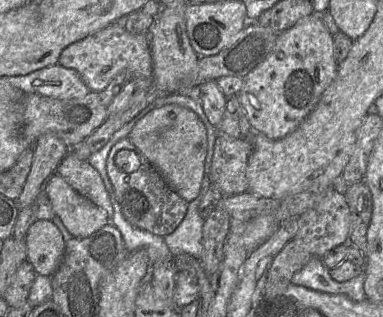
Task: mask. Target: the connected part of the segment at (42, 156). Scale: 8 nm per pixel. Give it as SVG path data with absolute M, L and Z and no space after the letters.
M53 132L42 134L33 146L33 160L23 191L17 203L20 208L31 206L43 192L48 178L56 172L70 148Z

